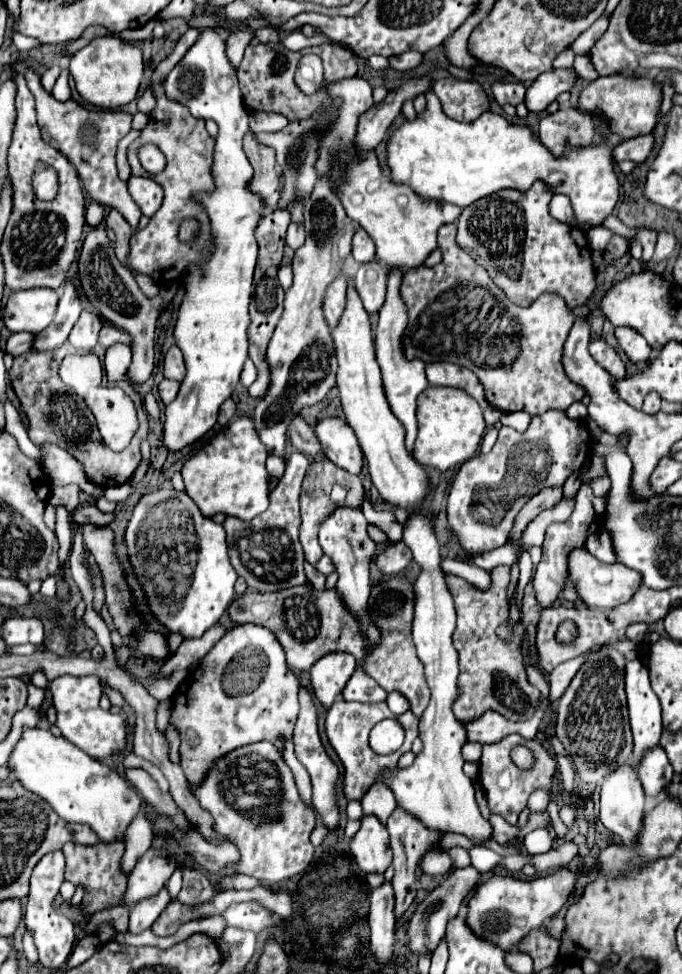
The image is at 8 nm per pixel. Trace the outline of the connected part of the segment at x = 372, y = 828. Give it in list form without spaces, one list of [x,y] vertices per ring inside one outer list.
[[[375,815],[361,819],[361,829],[351,839],[351,853],[363,873],[385,873],[385,869],[389,867],[389,833]]]

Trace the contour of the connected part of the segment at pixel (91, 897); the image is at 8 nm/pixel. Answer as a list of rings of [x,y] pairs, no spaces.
[[[67,843],[61,851],[65,855],[65,879],[71,881],[73,885],[83,885],[85,887],[85,897],[83,897],[83,913],[91,915],[95,911],[101,911],[105,907],[117,905],[127,889],[127,877],[119,871],[119,861],[123,855],[125,845],[123,843],[109,843],[109,845],[77,845],[77,843]]]

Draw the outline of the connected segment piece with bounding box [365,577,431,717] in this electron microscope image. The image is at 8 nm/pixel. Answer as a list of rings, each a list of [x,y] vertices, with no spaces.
[[[391,577],[379,585],[375,585],[371,589],[371,597],[369,597],[369,605],[371,605],[371,611],[375,615],[375,609],[379,609],[379,619],[375,619],[379,623],[379,629],[381,629],[381,643],[377,647],[377,651],[373,655],[369,655],[365,659],[365,671],[385,689],[385,691],[399,691],[403,693],[409,703],[411,703],[411,711],[421,717],[421,713],[425,711],[430,700],[430,689],[426,683],[424,675],[424,665],[417,659],[415,655],[415,647],[413,647],[413,641],[411,641],[411,621],[413,621],[413,585],[407,583],[405,579],[401,577]]]

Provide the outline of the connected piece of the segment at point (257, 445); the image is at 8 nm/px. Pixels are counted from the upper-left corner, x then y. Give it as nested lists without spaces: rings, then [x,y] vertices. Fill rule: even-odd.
[[[239,417],[225,431],[219,431],[203,451],[185,463],[181,475],[187,494],[206,517],[225,513],[251,521],[269,507],[269,473],[265,471],[267,455],[269,453],[259,441],[253,421],[249,417]]]

